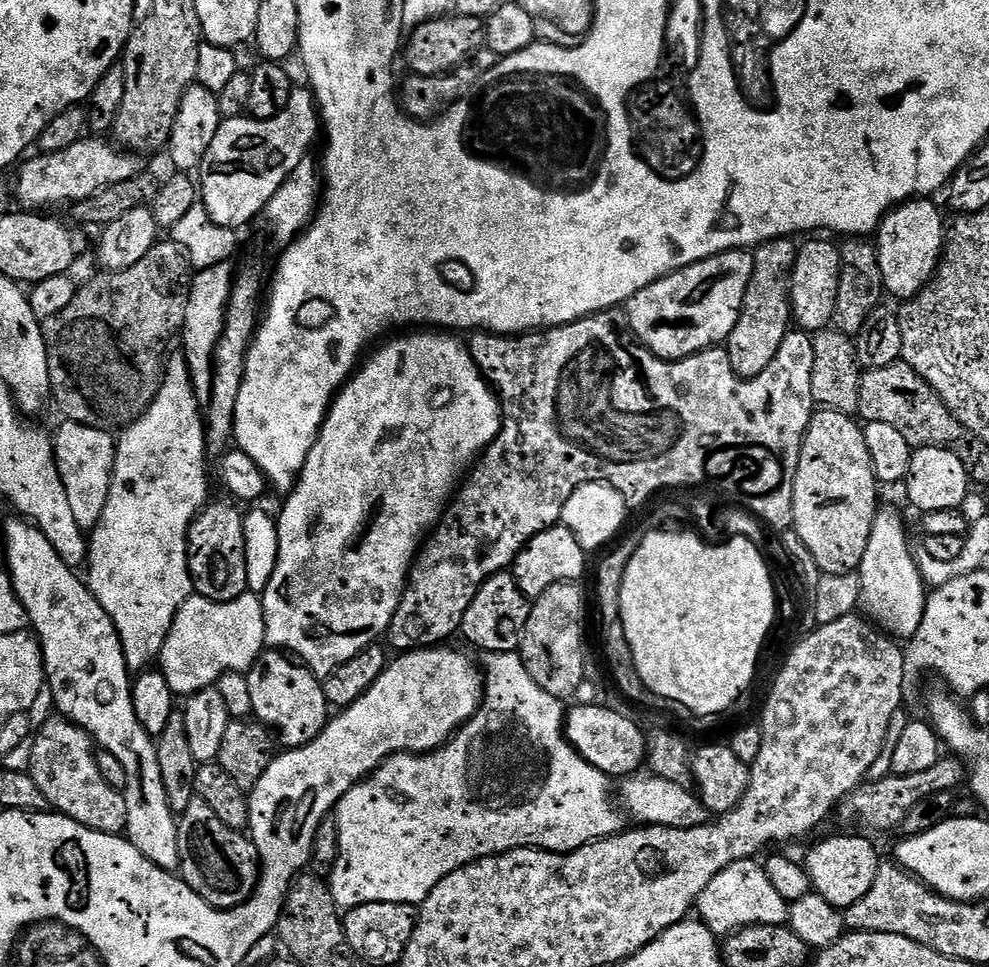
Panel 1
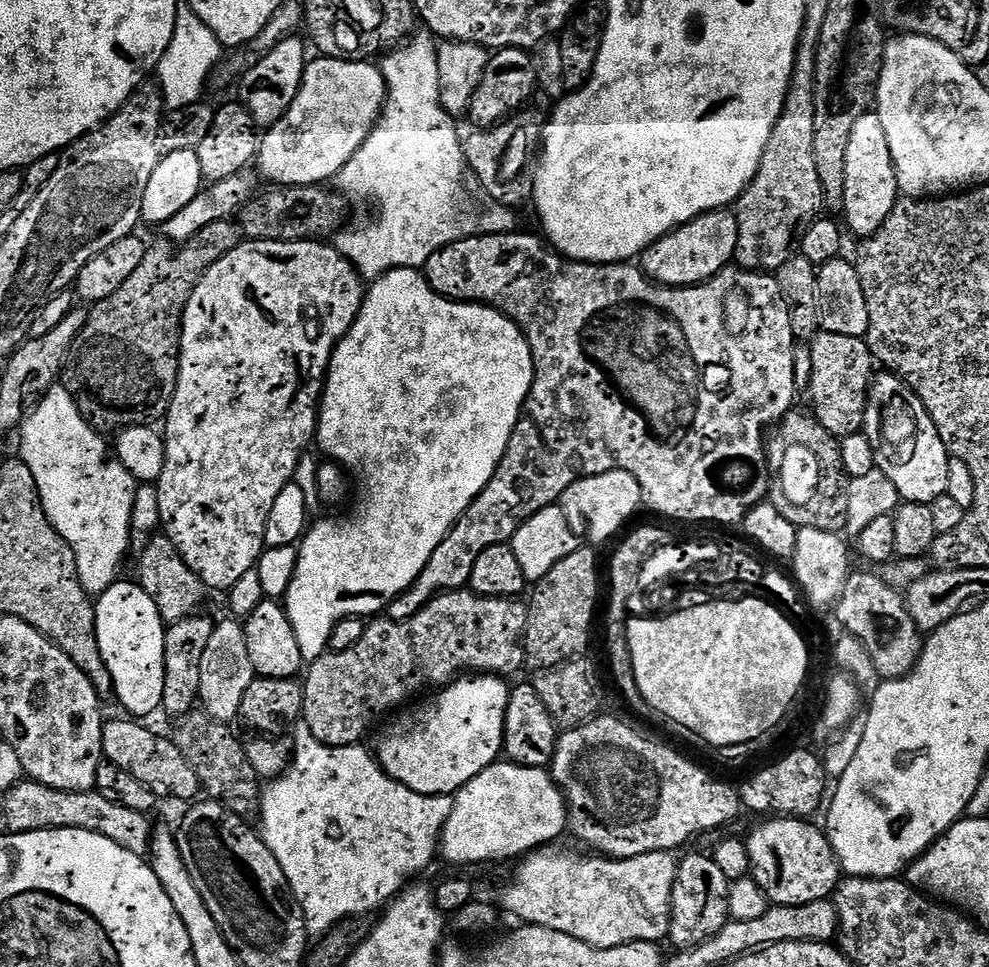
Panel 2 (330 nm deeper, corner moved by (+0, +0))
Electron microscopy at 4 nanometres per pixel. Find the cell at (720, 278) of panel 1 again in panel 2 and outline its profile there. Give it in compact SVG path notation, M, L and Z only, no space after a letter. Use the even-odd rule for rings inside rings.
M735 211L707 212L658 238L658 242L642 253L638 264L643 268L644 275L658 284L671 288L690 288L694 284L705 284L723 268L729 267L733 263L737 246L738 222Z

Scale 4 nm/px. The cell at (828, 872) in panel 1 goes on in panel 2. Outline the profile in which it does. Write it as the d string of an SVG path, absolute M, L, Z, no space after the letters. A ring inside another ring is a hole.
M779 817L769 821L755 828L754 842L752 841L752 879L766 894L769 903L796 906L829 899L840 878L840 864L832 853L825 831L821 827L818 829L810 825L812 823L802 818Z

